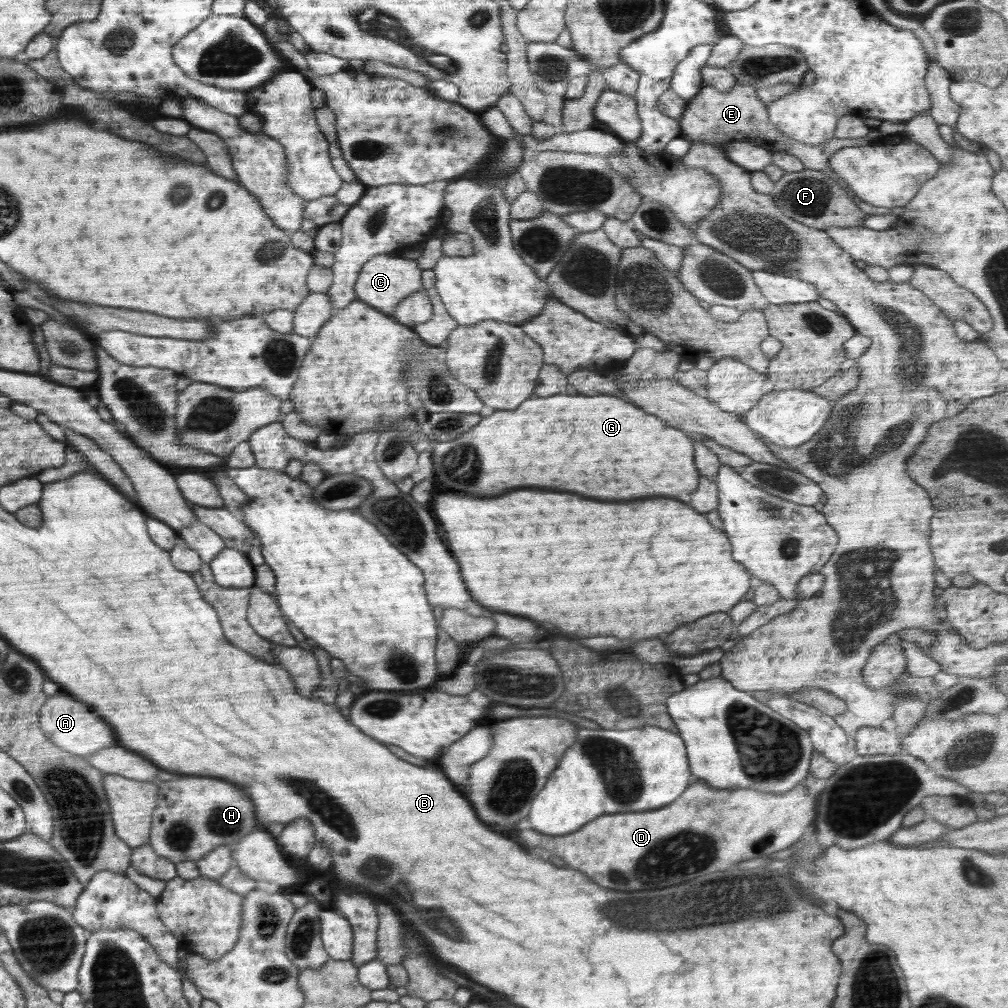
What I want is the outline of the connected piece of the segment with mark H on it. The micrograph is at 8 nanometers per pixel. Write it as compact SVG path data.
M202 776L162 778L158 784L157 803L152 813L149 845L156 854L174 864L197 861L219 846L235 846L241 838L256 831L256 814L250 798L236 786Z

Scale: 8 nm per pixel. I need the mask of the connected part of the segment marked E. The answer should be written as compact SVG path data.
M736 81L734 86L726 92L720 92L710 85L702 85L698 94L688 101L687 107L678 119L678 123L681 128L680 135L691 141L707 141L708 139L714 139L715 141L727 140L728 143L732 141L748 141L754 145L766 148L771 153L787 152L799 158L806 169L822 171L828 177L834 179L840 187L846 190L846 193L849 194L852 201L858 206L858 209L862 210L867 216L891 214L890 208L872 206L872 204L857 198L850 186L848 186L848 183L842 180L829 166L830 157L837 150L848 148L849 146L866 146L878 141L882 138L882 133L879 129L872 129L864 138L832 138L817 145L804 144L804 142L794 140L787 134L780 132L769 119L767 105L758 98L756 89L740 81Z

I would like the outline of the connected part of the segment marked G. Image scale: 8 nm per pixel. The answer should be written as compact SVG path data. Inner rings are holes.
M553 394L549 397L528 397L520 406L514 410L494 411L490 416L481 417L480 422L473 426L466 433L458 438L448 442L436 441L433 447L432 462L433 476L436 482L440 482L446 490L450 492L464 492L464 494L472 494L472 496L498 496L504 494L512 488L554 488L554 490L562 490L562 492L584 492L588 494L588 498L606 498L606 500L632 500L632 498L650 498L650 496L680 496L682 492L694 492L698 486L698 470L694 466L694 448L690 438L682 432L676 430L672 426L664 426L662 418L656 418L652 414L646 414L639 406L626 401L624 398L618 398L614 395L599 394L586 396L581 394ZM570 464L576 464L576 472L570 470Z

